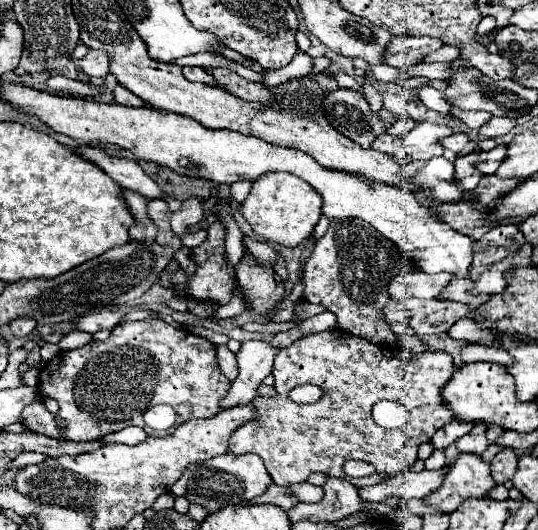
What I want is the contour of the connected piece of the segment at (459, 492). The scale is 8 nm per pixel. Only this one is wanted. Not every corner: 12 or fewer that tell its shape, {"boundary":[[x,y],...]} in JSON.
{"boundary":[[476,454],[448,466],[426,504],[452,512],[468,498],[488,498],[496,486]]}

